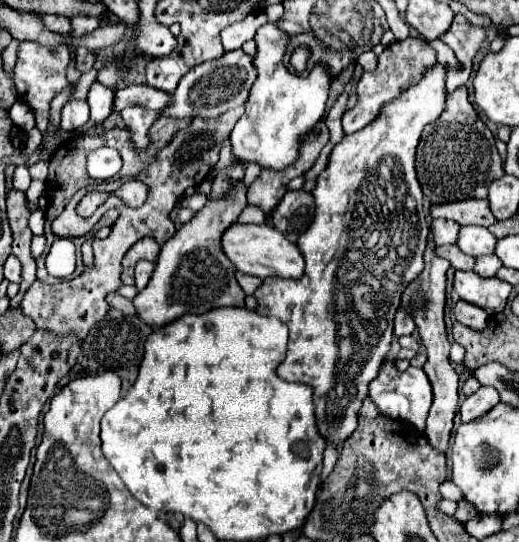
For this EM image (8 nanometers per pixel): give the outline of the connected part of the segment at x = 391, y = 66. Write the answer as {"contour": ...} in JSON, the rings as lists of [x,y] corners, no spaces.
{"contour":[[[407,38],[407,40],[397,40],[393,44],[389,44],[379,56],[377,56],[377,68],[371,72],[363,72],[363,76],[357,82],[357,104],[347,110],[347,114],[343,116],[343,132],[345,134],[353,134],[357,130],[361,130],[363,126],[367,126],[381,110],[383,102],[389,102],[391,98],[399,96],[399,90],[409,86],[411,82],[417,82],[423,74],[425,68],[437,64],[435,60],[435,50],[423,42],[421,38]]]}

